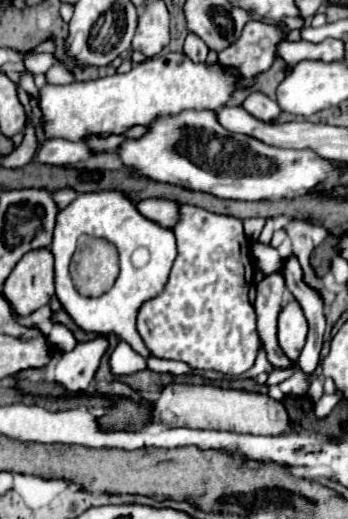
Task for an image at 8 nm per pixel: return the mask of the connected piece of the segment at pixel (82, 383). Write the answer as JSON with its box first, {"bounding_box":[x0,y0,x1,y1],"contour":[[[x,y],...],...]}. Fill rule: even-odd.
{"bounding_box":[55,336,109,392],"contour":[[[97,336],[87,342],[79,342],[71,352],[61,354],[55,380],[71,392],[85,392],[93,382],[103,354],[109,350],[107,336]]]}

